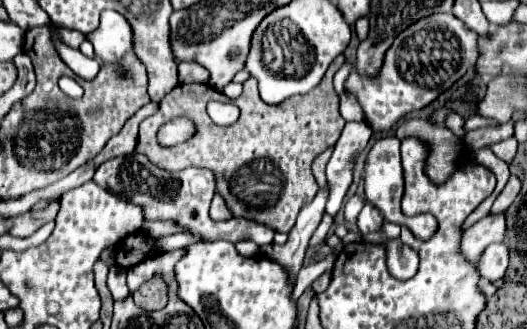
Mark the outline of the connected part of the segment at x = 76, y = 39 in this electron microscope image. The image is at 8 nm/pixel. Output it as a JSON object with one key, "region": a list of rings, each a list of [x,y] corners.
{"region":[[[51,23],[49,27],[55,27],[63,42],[72,48],[79,49],[80,45],[83,43],[83,40],[85,40],[85,38],[83,38],[83,34],[79,31],[57,27],[53,23]]]}

